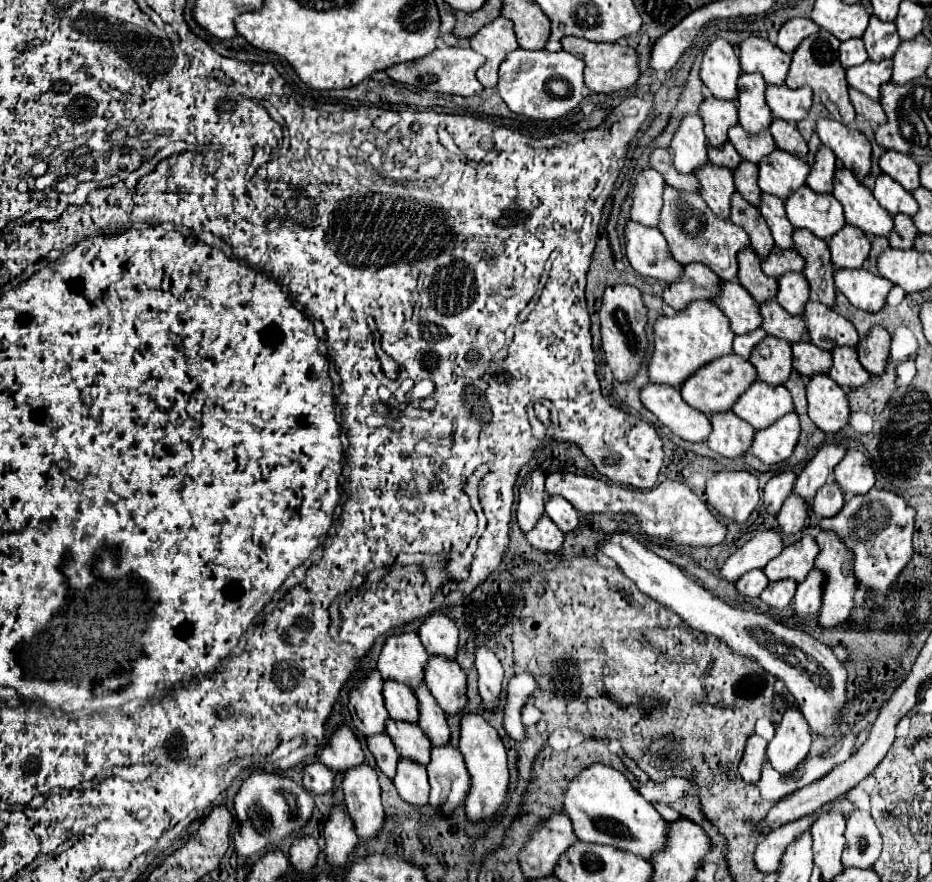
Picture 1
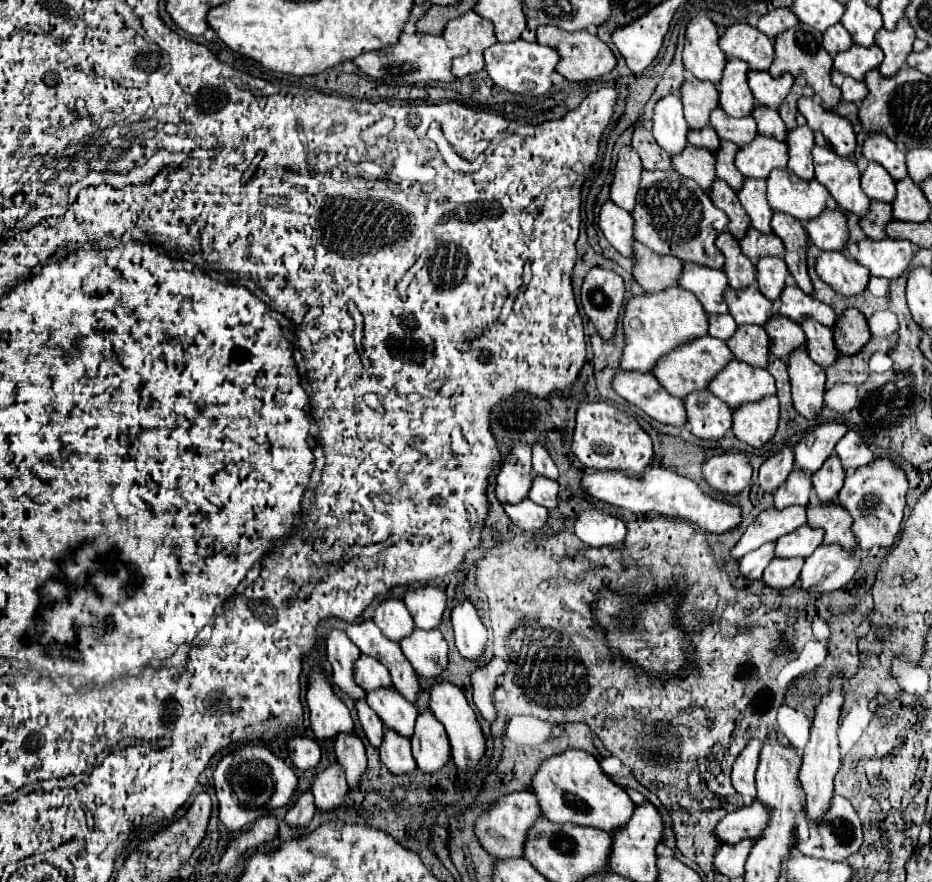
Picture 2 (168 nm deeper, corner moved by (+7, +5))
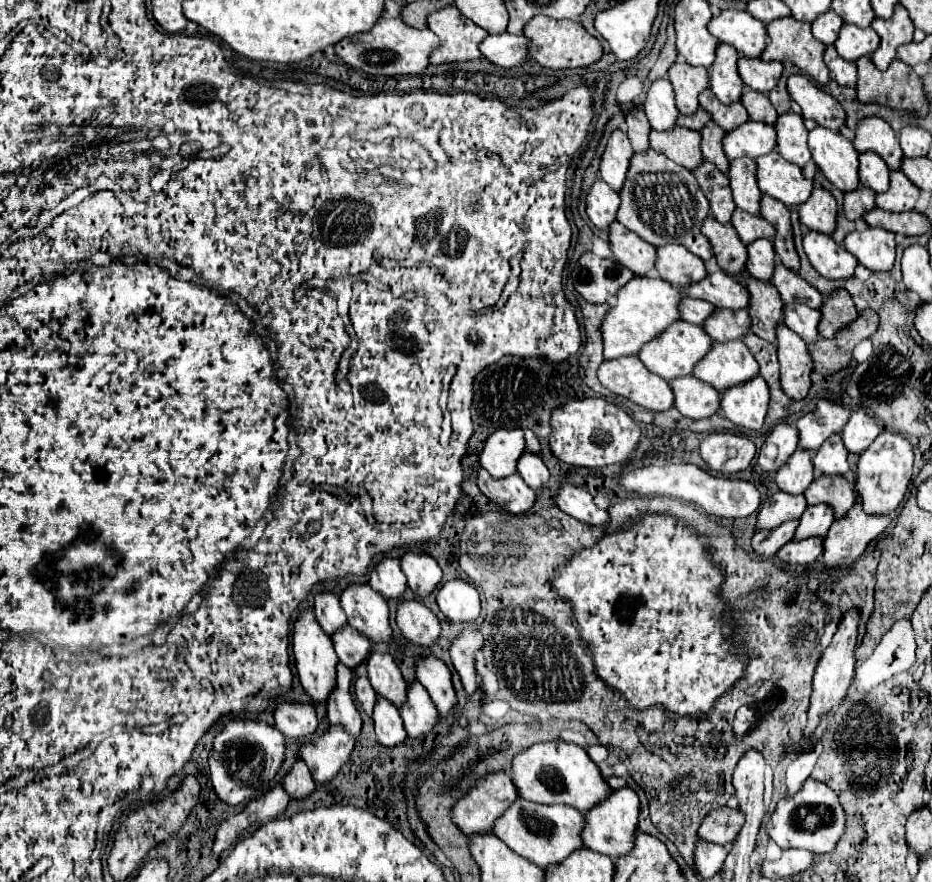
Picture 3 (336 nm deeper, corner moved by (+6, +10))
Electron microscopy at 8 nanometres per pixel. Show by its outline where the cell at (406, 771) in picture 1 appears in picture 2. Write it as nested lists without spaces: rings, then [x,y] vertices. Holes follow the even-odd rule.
[[[384,728],[382,744],[378,750],[380,750],[380,760],[394,774],[412,772],[416,768],[410,750],[410,738],[402,738],[402,734],[394,734],[394,730]]]

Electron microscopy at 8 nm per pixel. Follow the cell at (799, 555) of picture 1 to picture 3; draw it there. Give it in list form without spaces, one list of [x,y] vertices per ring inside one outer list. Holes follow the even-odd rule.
[[[827,505],[807,507],[803,517],[799,519],[799,527],[795,529],[793,541],[803,541],[809,537],[825,537],[833,521],[835,517],[831,517],[831,509],[827,509]]]

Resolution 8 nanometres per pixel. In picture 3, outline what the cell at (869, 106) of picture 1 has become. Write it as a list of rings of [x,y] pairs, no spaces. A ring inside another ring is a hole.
[[[829,45],[829,47],[825,49],[825,63],[827,63],[827,67],[829,67],[833,79],[835,79],[841,87],[855,87],[855,83],[857,83],[857,65],[843,61],[843,59],[837,55],[837,51],[835,51],[833,45]]]

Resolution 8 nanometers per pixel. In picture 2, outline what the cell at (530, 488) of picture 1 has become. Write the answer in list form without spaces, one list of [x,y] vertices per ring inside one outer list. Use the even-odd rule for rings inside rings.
[[[514,446],[502,460],[496,474],[496,498],[500,502],[520,502],[530,490],[532,452],[530,446]]]

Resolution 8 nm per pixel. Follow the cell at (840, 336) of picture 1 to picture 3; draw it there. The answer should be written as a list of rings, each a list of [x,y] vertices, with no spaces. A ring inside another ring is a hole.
[[[779,261],[775,265],[775,273],[773,273],[771,283],[777,287],[777,291],[781,293],[781,299],[785,303],[793,303],[795,299],[803,299],[813,309],[819,309],[823,305],[823,295],[815,287],[811,287],[805,279],[801,279],[795,271],[781,265]]]

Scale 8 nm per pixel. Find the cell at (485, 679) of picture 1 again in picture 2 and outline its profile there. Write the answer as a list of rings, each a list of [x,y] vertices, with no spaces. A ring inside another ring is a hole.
[[[468,600],[458,602],[452,608],[450,620],[454,626],[458,652],[468,660],[478,662],[480,654],[484,652],[484,646],[486,646],[486,628],[480,622],[480,616],[478,616],[474,604]]]

